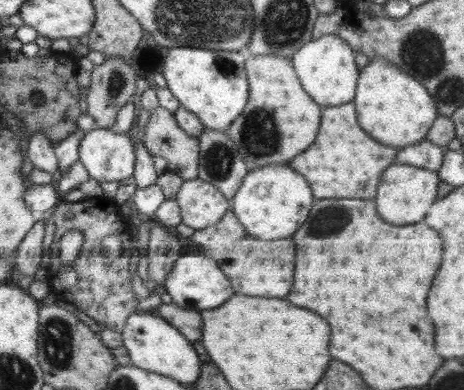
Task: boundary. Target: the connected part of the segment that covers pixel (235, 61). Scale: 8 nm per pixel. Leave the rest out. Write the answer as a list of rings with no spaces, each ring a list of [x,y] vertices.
[[[173,48],[163,61],[162,74],[167,89],[180,102],[180,106],[201,120],[204,128],[226,130],[243,112],[249,100],[245,52],[211,50],[208,48]]]

